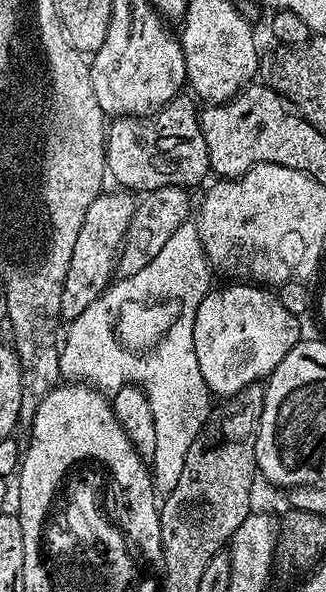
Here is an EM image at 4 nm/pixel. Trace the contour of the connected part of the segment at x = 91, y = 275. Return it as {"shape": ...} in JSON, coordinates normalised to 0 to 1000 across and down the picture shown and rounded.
{"shape":[[[319,324],[273,345],[273,358],[261,358],[261,378],[248,378],[248,394],[236,399],[236,412],[224,417],[224,439],[212,446],[212,461],[199,466],[199,486],[187,493],[187,539],[212,547],[285,507],[340,481],[359,463],[359,438],[377,419],[377,407],[414,361],[417,336],[399,326]]]}

